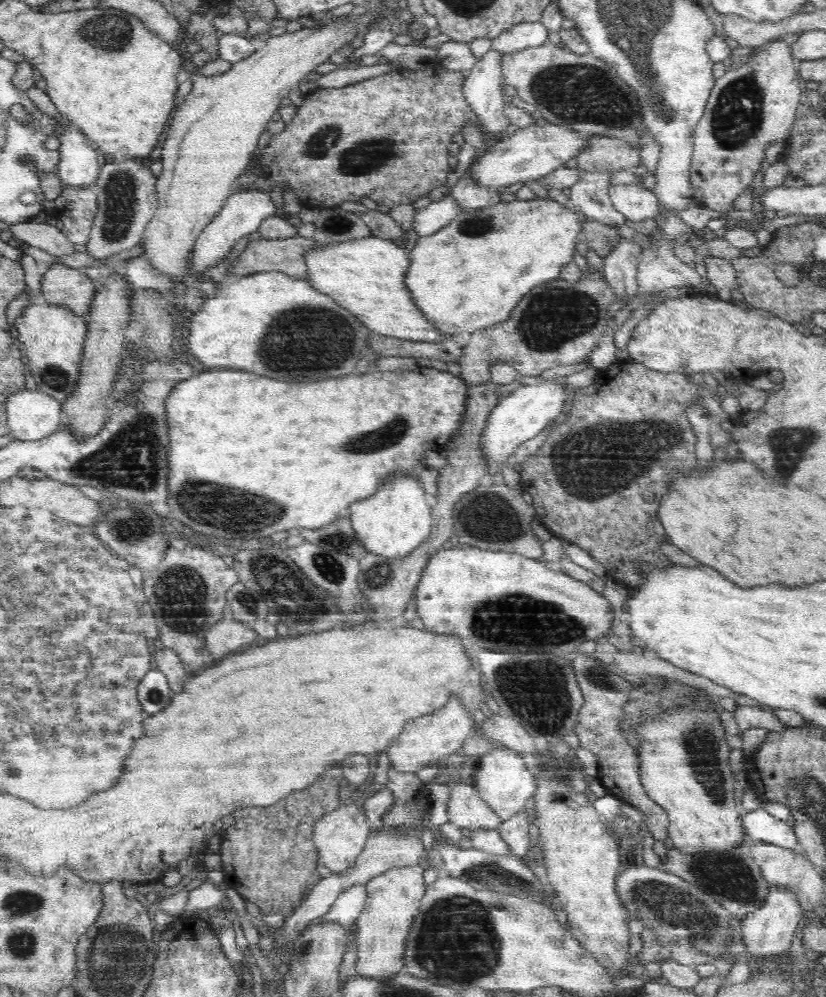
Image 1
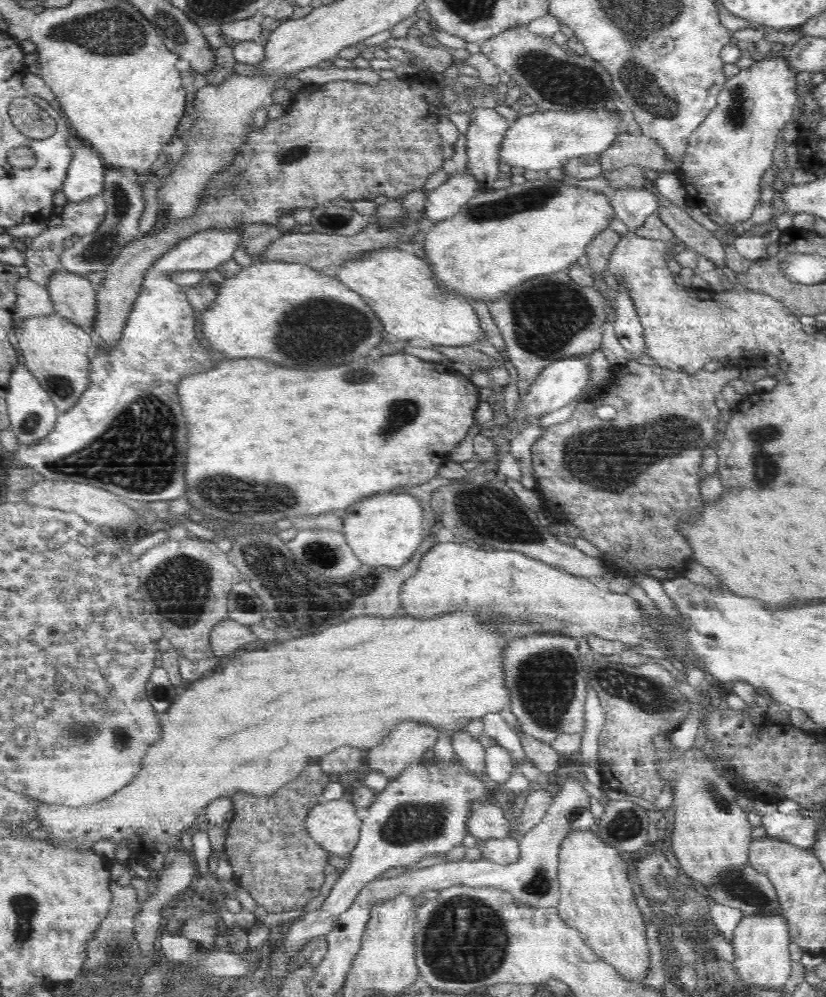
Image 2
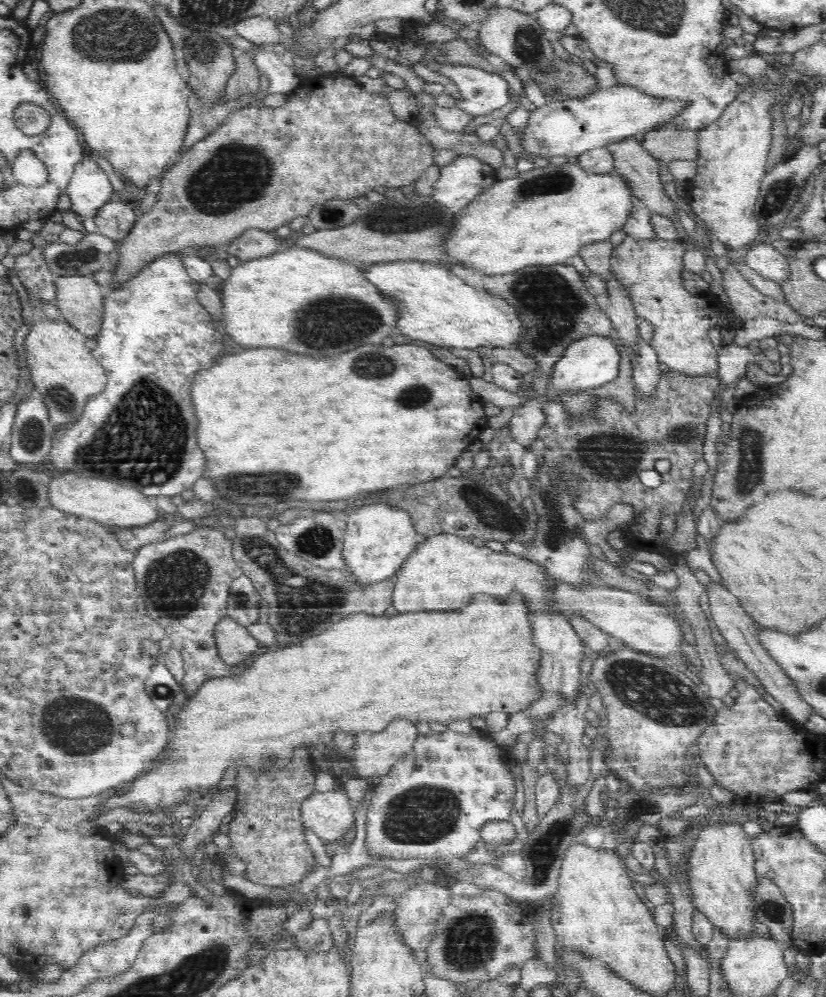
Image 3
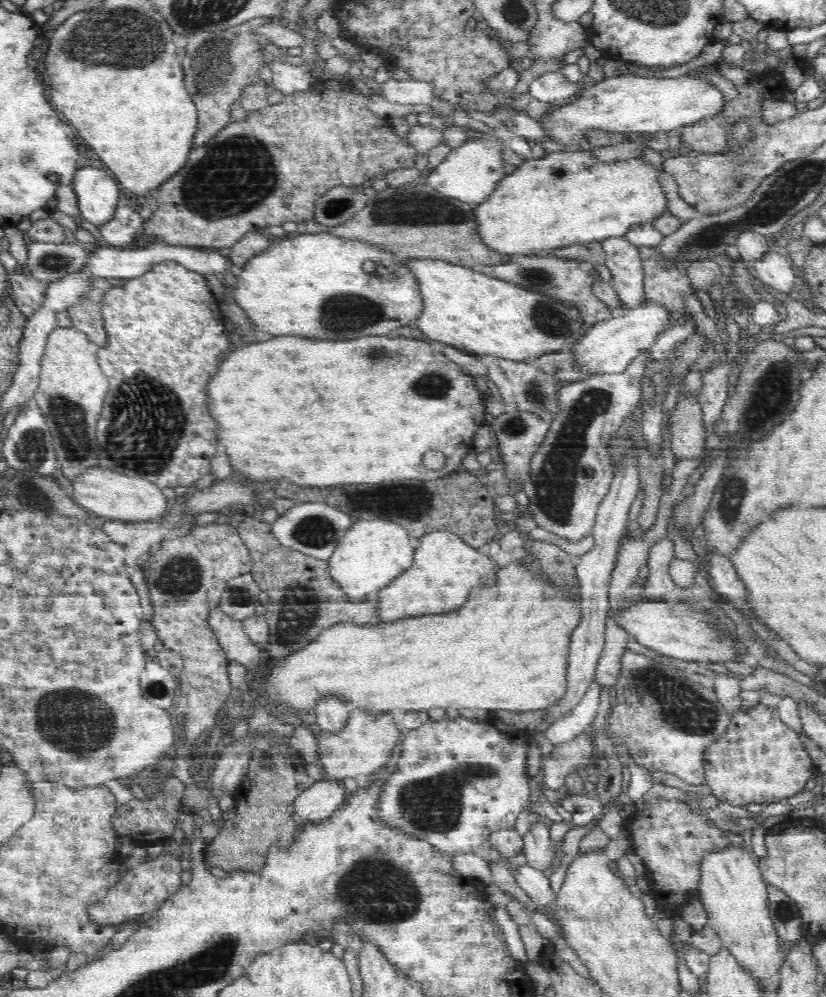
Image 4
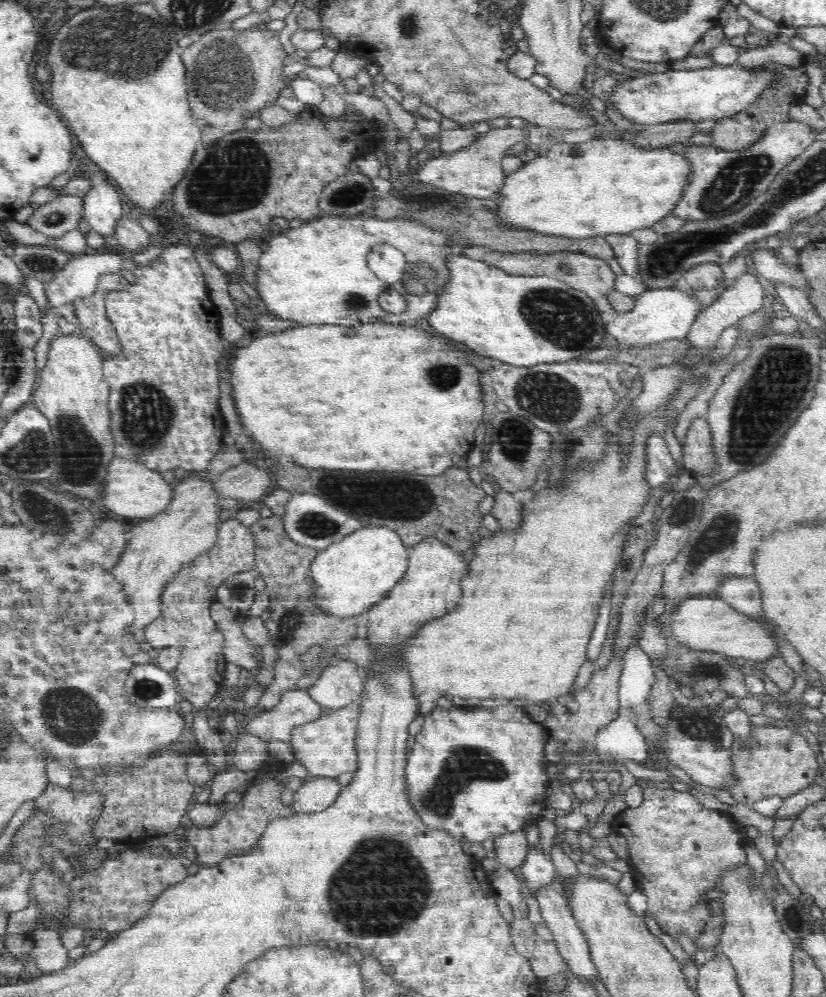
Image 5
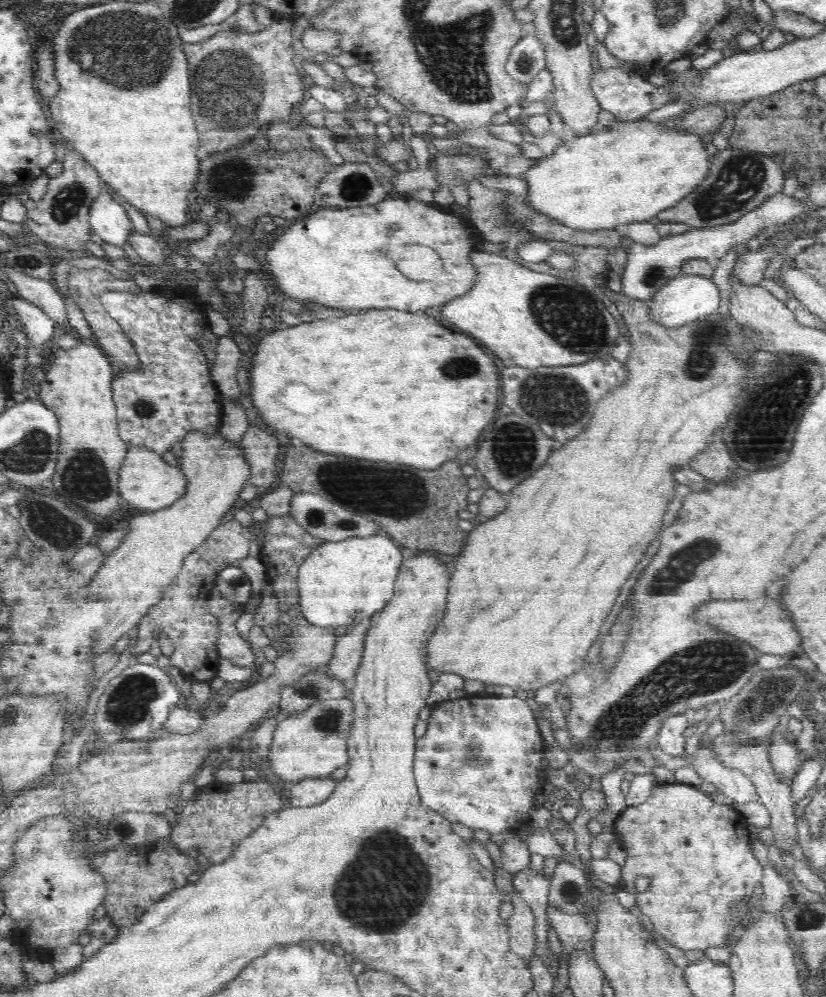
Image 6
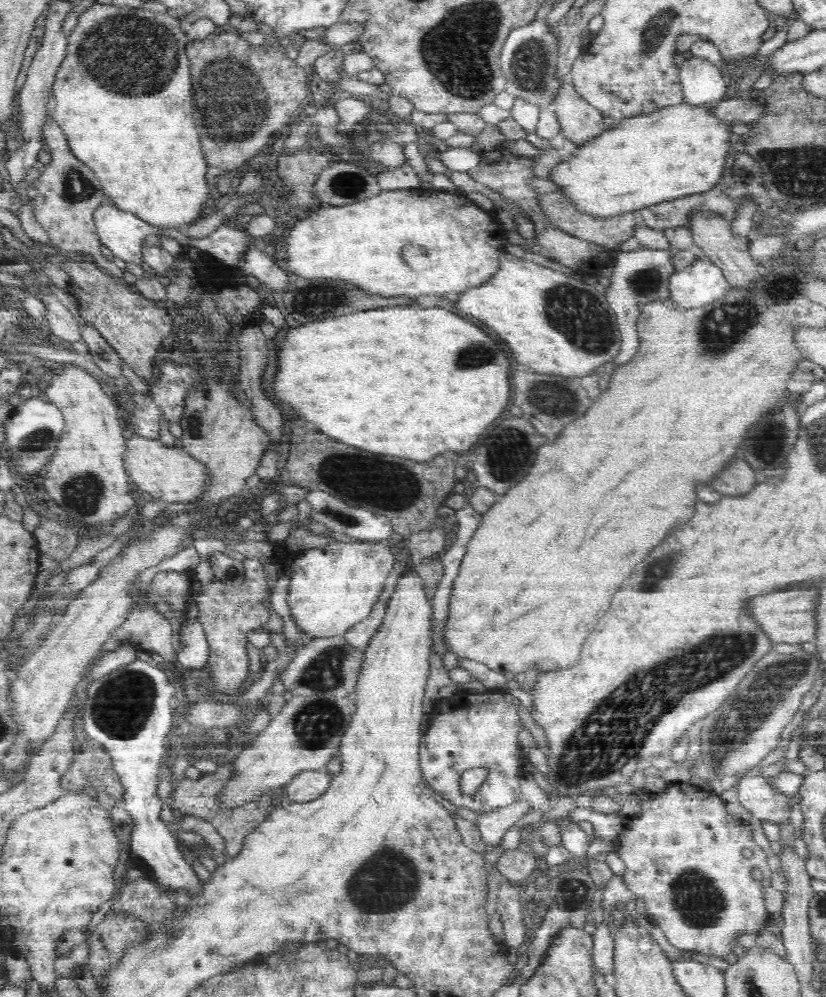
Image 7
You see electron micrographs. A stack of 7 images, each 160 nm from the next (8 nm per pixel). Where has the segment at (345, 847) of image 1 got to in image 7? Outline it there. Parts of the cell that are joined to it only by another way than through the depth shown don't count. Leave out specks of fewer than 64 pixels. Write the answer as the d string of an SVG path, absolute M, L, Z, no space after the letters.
M326 767L318 771L301 771L284 787L287 802L304 803L317 800L328 791L332 780L333 775L330 774Z

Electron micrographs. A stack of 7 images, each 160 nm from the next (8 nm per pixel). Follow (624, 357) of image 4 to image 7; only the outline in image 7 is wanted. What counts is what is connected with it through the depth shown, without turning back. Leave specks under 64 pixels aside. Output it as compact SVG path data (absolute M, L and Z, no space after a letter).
M710 258L675 271L669 280L669 298L685 308L706 306L723 298L729 286L721 267Z

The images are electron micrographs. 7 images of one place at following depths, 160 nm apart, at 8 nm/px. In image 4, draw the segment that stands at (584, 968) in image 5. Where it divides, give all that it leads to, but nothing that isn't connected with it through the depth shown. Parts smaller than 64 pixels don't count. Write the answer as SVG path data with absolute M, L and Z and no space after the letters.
M526 864L509 869L518 886L527 894L529 903L538 906L550 906L556 900L556 893L550 887L548 873L532 868Z

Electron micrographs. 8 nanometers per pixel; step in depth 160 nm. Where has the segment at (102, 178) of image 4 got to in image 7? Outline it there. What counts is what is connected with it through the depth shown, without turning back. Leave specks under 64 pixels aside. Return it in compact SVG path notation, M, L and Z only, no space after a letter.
M104 203L100 205L93 214L95 220L95 229L100 237L101 244L108 247L114 256L121 258L127 264L143 263L143 248L145 246L146 236L148 234L161 235L164 228L150 225L149 222L138 218L135 214L120 210L116 205Z

